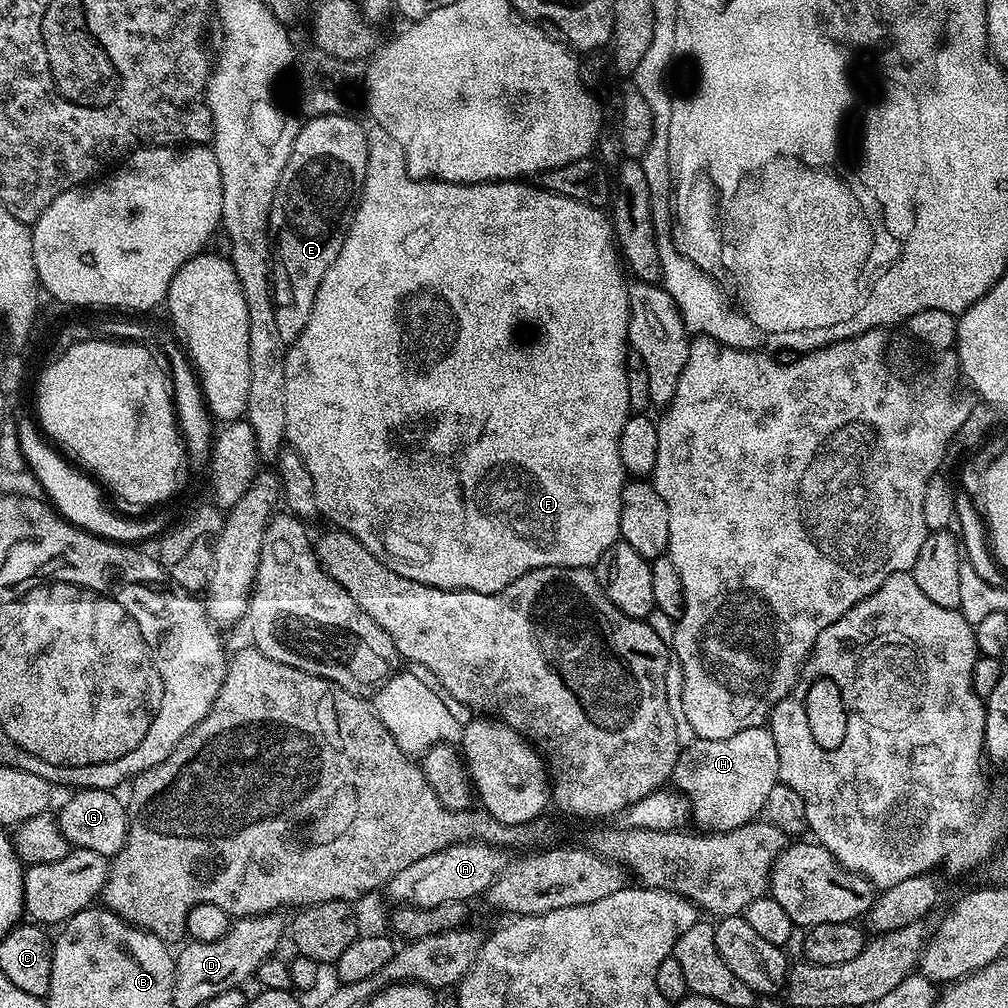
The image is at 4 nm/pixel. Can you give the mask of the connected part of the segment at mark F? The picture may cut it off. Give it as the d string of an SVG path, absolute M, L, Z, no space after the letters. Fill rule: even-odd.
M378 126L367 129L368 133L368 165L364 189L360 191L360 203L356 205L356 213L352 215L352 224L348 228L346 238L342 242L342 250L338 250L338 258L334 258L334 266L326 270L326 278L322 278L322 286L318 286L318 294L314 298L314 306L310 310L310 318L297 340L291 341L285 351L286 362L286 440L287 443L306 462L306 470L310 470L310 478L314 478L314 494L316 507L321 513L332 519L331 523L342 532L349 532L370 554L374 554L394 574L402 574L402 578L410 578L414 582L422 582L435 588L453 588L459 592L481 592L490 594L502 590L510 582L522 578L530 570L562 566L563 568L592 568L610 546L620 539L620 515L622 514L622 490L626 483L626 473L622 466L622 458L618 454L618 442L622 438L622 426L626 426L630 415L630 394L626 390L626 358L630 351L628 342L628 284L621 257L618 255L616 241L612 234L612 221L601 209L580 204L574 198L562 198L553 192L532 182L502 180L487 184L448 184L445 180L414 180L408 175L408 167L404 161L402 150L386 130Z

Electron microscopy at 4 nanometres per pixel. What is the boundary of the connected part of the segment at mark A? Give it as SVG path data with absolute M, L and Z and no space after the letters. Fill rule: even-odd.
M465 842L451 844L448 848L438 850L426 858L418 858L411 866L406 866L394 878L390 878L386 885L388 896L400 906L414 908L433 908L442 906L442 902L472 902L475 896L483 897L489 886L498 878L510 861L510 856L505 849L496 847L495 844L481 844L479 842Z

